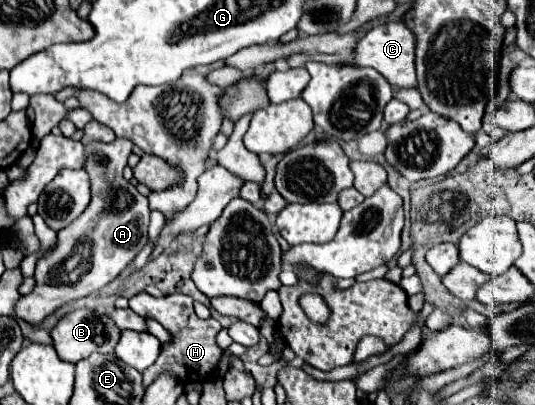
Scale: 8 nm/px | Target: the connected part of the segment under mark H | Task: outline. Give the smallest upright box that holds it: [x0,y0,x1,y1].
[129,292,221,386]

